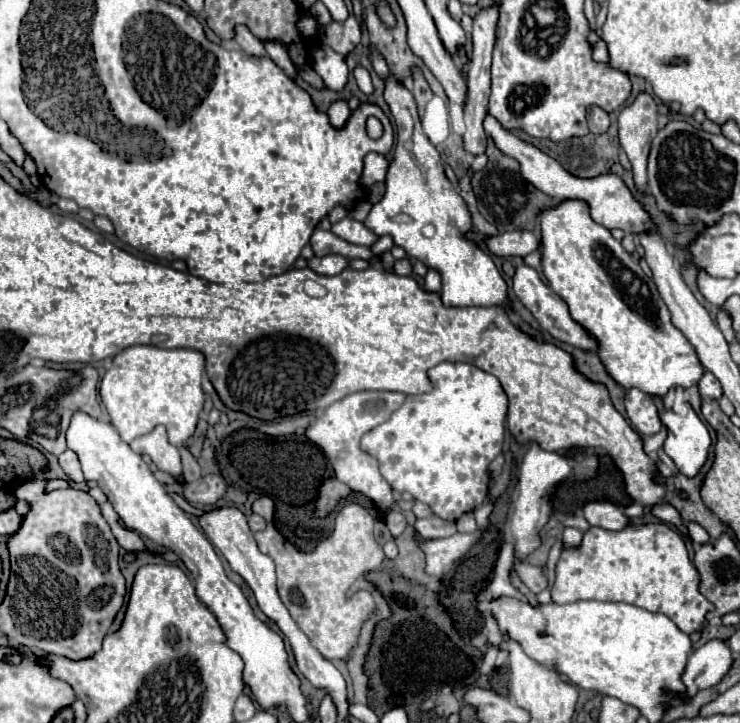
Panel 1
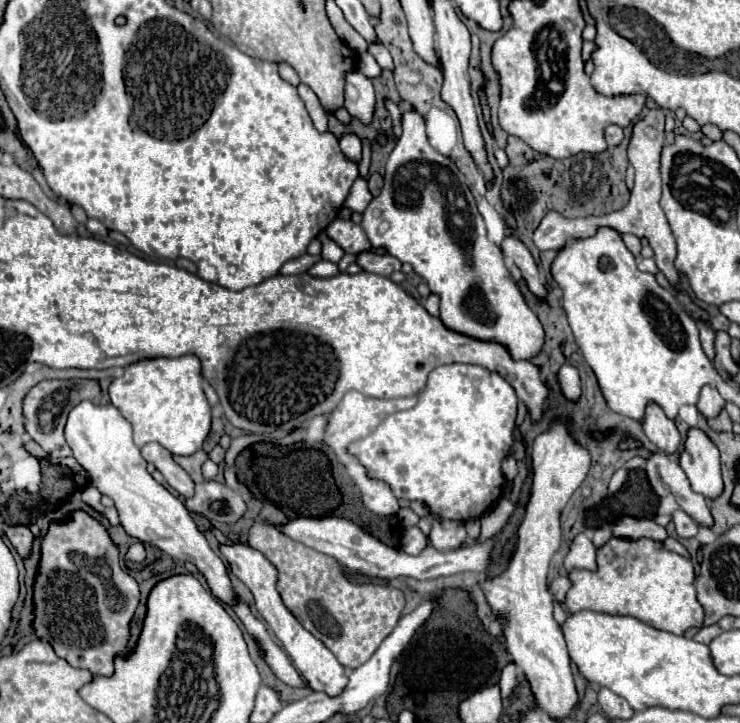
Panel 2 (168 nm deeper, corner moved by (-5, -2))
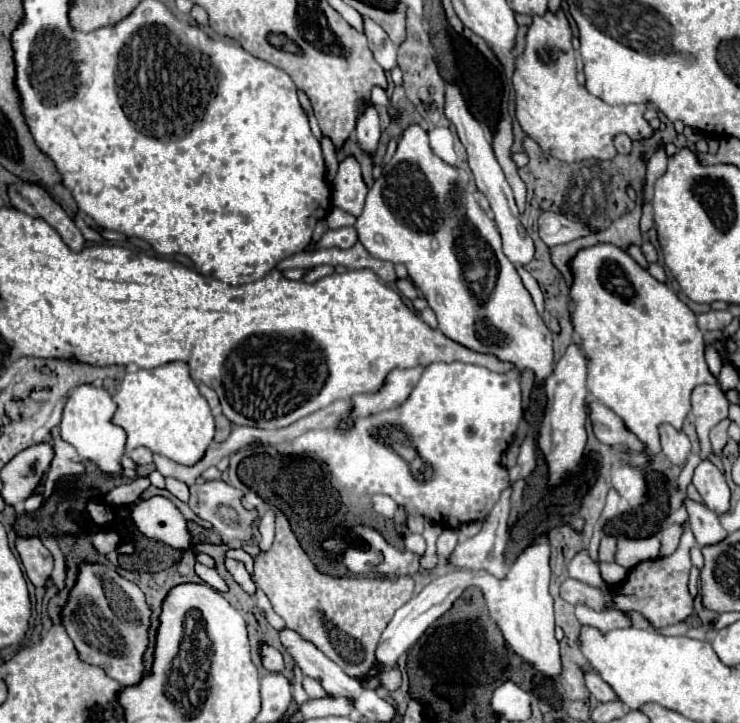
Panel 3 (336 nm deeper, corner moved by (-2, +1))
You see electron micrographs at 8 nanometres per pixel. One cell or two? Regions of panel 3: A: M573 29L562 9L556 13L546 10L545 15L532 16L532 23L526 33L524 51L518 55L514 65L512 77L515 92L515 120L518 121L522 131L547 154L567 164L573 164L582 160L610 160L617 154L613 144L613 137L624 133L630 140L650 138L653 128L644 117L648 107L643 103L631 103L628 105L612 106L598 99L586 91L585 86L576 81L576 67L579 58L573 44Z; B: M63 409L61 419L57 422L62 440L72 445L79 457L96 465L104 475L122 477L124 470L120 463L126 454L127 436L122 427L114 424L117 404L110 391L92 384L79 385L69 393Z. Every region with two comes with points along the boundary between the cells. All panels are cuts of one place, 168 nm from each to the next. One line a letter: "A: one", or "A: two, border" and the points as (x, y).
A: one
B: one

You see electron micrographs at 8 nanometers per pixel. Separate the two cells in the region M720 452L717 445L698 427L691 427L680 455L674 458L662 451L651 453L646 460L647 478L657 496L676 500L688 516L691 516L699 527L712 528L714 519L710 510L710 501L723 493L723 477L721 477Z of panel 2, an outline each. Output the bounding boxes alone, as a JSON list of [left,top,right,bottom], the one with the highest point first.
[[677,427,723,502],[646,451,713,527]]

